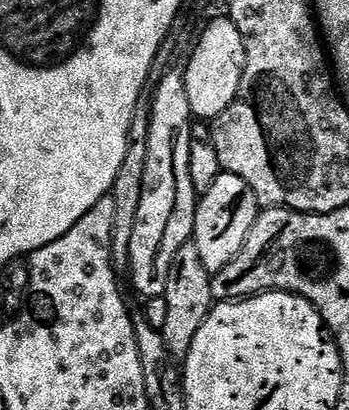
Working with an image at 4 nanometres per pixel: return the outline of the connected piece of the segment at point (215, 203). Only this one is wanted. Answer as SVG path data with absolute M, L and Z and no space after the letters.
M220 171L212 179L209 190L198 197L193 213L193 243L201 253L205 270L212 274L220 272L225 270L225 266L229 266L229 262L233 262L233 258L237 258L260 211L257 198L253 190L249 190L245 178L237 178L237 174Z

